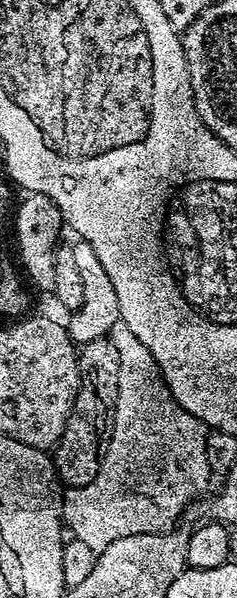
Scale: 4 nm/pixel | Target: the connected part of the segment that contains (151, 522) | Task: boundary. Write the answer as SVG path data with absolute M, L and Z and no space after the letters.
M119 319L108 335L118 352L118 382L112 406L112 420L108 425L108 440L100 457L100 471L92 483L79 489L67 488L62 497L62 519L72 537L86 543L95 551L116 543L124 535L144 535L145 533L164 533L179 520L182 508L197 493L206 489L212 480L208 459L204 455L204 443L208 432L202 424L184 407L174 401L174 396L162 381L162 372L152 359L152 351L128 331L128 327Z

